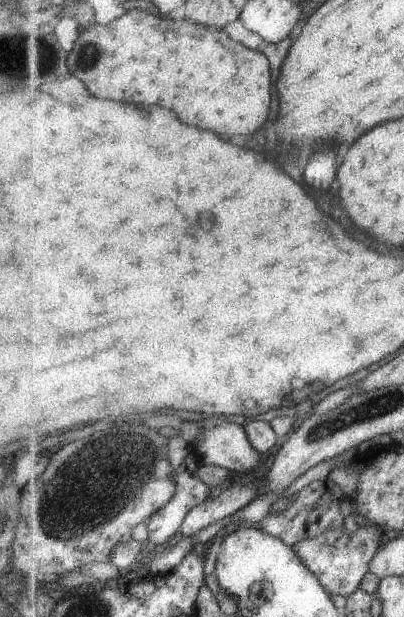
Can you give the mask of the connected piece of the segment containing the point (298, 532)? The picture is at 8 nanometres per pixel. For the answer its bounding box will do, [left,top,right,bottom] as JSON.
[257,478,345,547]

